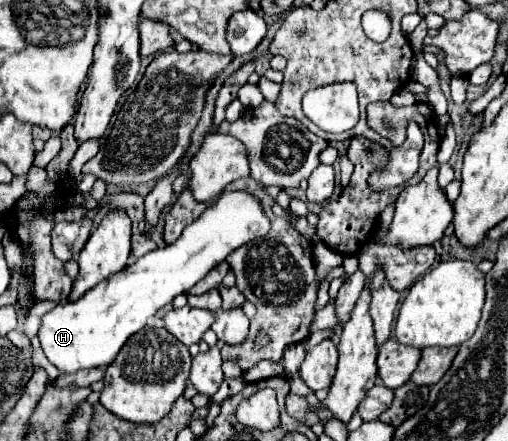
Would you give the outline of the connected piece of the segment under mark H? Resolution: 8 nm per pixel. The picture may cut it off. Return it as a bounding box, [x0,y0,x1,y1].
[38,190,270,374]

